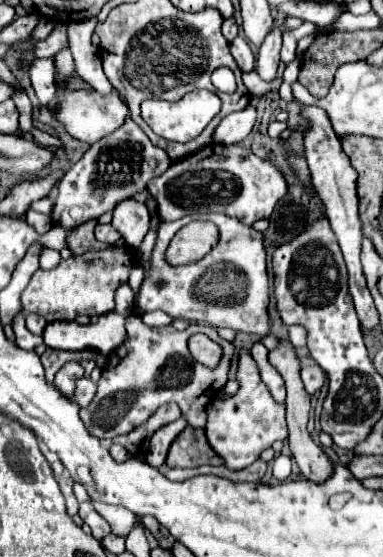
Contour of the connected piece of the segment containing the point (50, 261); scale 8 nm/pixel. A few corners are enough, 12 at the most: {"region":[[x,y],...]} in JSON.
{"region":[[43,247],[41,269],[53,269],[61,261],[59,251]]}

